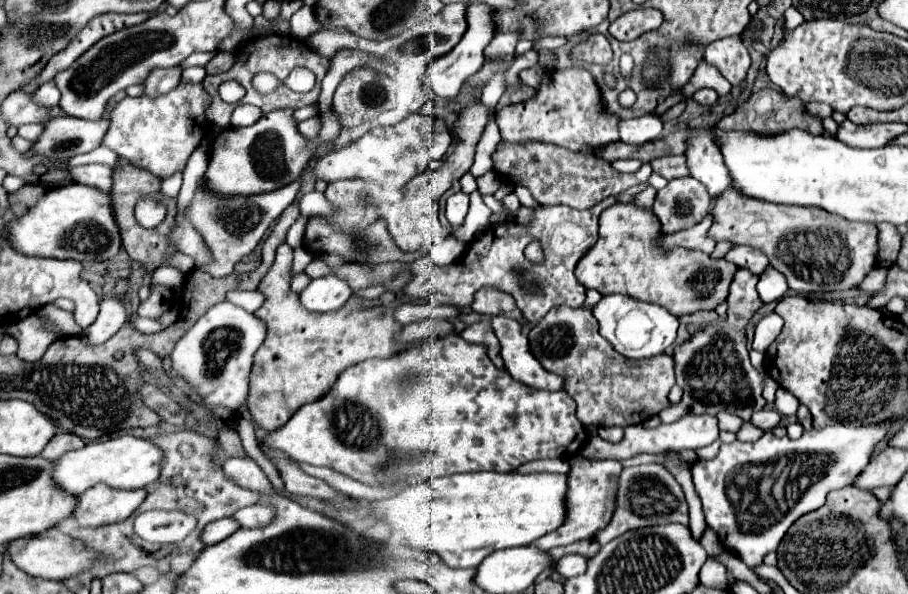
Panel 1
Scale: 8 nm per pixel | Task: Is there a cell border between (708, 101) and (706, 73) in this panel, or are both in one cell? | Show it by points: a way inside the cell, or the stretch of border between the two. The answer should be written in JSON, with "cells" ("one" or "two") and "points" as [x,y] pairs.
{"cells":"two","points":[[691,96],[697,90],[707,87],[716,90],[718,92],[718,97]]}

